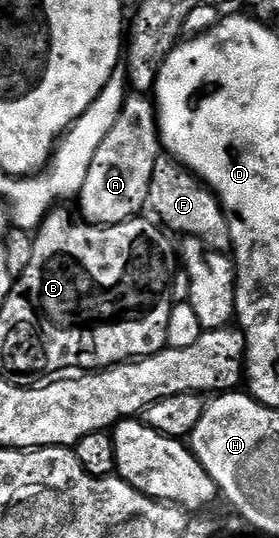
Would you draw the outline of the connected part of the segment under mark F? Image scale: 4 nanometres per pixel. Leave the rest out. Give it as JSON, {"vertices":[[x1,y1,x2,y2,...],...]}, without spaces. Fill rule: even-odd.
{"vertices":[[160,154,157,158,157,162,153,166,153,178,149,178,149,198,147,203,150,211,155,211,153,213,154,219,168,233,176,234,175,232,179,232,180,237,192,236,200,240,205,246,209,246,218,252,230,253,232,251,229,222,227,221,227,215,223,213,223,207,219,205,219,199,195,173,186,168,185,165,180,164,174,156]]}

